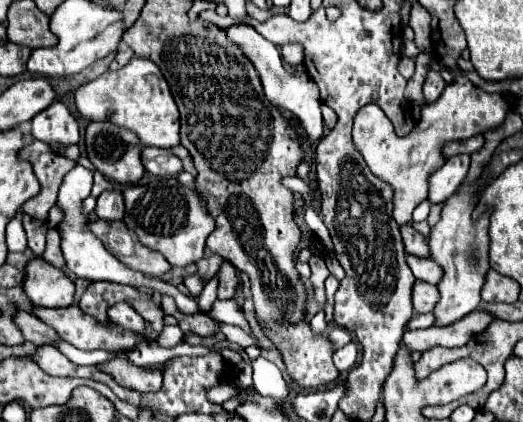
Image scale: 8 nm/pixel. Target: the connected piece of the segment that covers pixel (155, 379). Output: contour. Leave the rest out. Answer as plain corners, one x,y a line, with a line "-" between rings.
113,351
115,357
99,363
97,369
111,375
122,387
141,393
157,392
163,386
163,374
159,369
143,369
129,361
129,351

